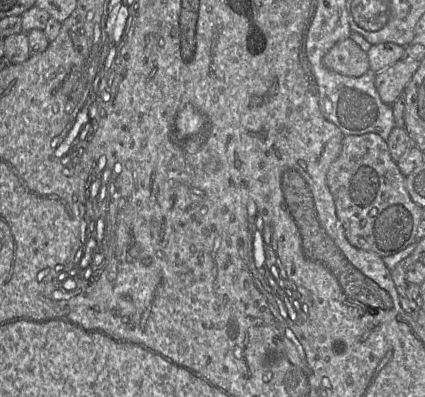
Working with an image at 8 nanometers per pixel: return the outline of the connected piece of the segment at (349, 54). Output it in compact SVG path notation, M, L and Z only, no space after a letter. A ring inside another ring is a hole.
M351 37L338 41L322 58L323 66L335 73L360 77L370 69L367 53Z

